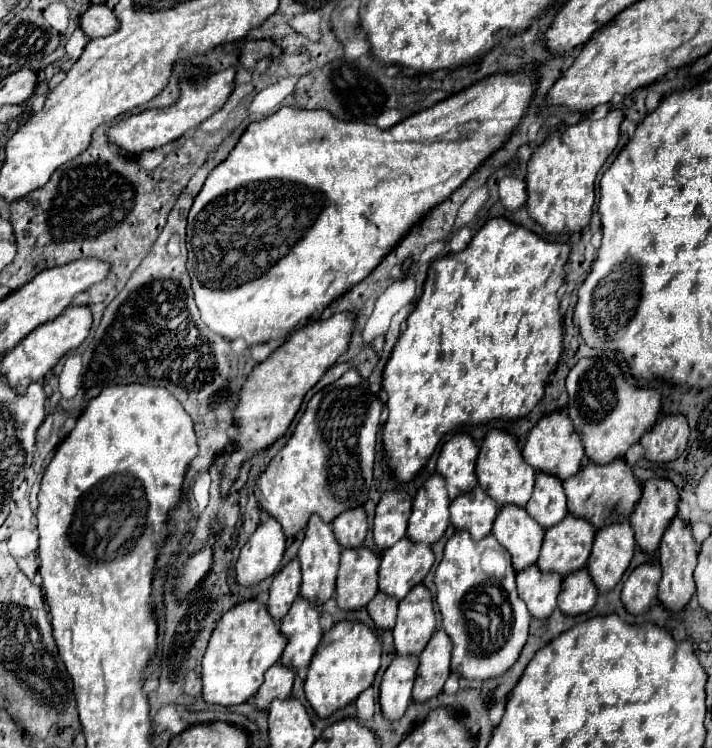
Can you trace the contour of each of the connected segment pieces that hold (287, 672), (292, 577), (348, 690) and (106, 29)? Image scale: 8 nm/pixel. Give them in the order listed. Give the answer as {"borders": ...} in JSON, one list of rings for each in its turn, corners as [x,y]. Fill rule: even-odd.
{"borders":[[[[275,663],[267,673],[265,673],[265,681],[259,687],[257,695],[255,695],[255,703],[259,709],[267,709],[269,703],[279,697],[279,699],[287,699],[291,695],[291,687],[293,687],[293,679],[295,679],[295,671],[291,667],[285,667],[283,663]]],[[[291,559],[273,579],[269,589],[269,613],[275,617],[275,621],[283,619],[293,603],[293,599],[299,595],[301,585],[301,569],[299,559]]],[[[339,621],[329,629],[329,633],[325,631],[305,677],[305,697],[315,713],[327,717],[357,699],[359,693],[373,683],[375,673],[381,667],[381,651],[383,643],[367,623]]],[[[91,5],[79,19],[79,27],[89,39],[111,35],[117,29],[117,19],[107,5]]]]}

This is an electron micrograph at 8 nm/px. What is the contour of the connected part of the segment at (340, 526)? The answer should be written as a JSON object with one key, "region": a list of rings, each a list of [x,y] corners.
{"region":[[[363,507],[347,509],[331,523],[333,533],[341,547],[359,547],[367,535],[367,515]]]}

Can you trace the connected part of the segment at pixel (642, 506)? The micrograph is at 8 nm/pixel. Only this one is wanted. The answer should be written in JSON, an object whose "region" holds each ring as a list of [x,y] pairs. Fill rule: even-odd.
{"region":[[[653,477],[643,483],[641,499],[635,503],[635,509],[629,515],[629,523],[635,531],[637,545],[645,553],[657,549],[665,527],[677,513],[677,503],[679,493],[673,481]]]}

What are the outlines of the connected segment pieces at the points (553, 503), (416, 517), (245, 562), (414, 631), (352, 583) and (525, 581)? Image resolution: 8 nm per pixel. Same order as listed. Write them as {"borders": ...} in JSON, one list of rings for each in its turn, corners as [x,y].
{"borders":[[[[537,473],[535,489],[525,509],[531,517],[535,517],[535,521],[539,521],[543,529],[549,529],[555,523],[559,523],[567,515],[561,479],[549,473]]],[[[435,473],[431,475],[423,487],[419,487],[415,499],[413,499],[413,513],[409,517],[409,527],[407,527],[407,537],[415,543],[423,541],[433,545],[447,529],[449,525],[449,495],[447,495],[447,483],[443,481],[443,475]]],[[[269,517],[249,537],[237,561],[237,581],[245,587],[273,575],[285,553],[285,533],[281,525]]],[[[425,585],[413,587],[405,599],[399,601],[397,623],[393,627],[395,649],[403,655],[419,655],[435,631],[433,597]]],[[[369,547],[345,549],[337,575],[337,605],[341,609],[359,609],[377,593],[379,553]]],[[[537,565],[517,573],[517,591],[519,597],[527,603],[529,613],[539,619],[547,619],[557,607],[557,595],[561,589],[563,577],[555,573],[543,573]]]]}

